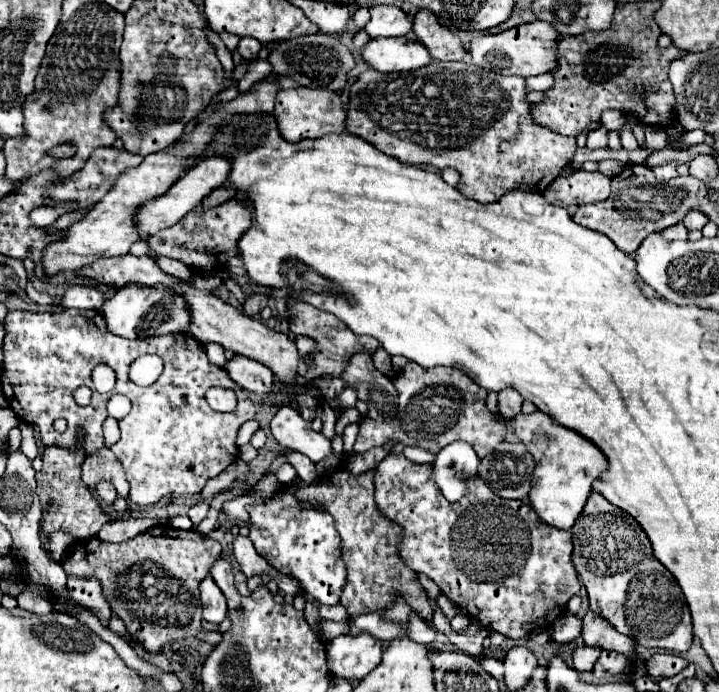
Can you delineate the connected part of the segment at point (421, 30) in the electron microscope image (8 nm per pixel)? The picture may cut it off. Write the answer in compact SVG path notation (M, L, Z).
M421 9L415 15L415 25L413 31L419 39L419 43L423 43L427 47L427 51L431 53L433 59L437 61L465 61L465 45L461 43L461 39L457 35L453 35L447 27L443 27L435 15L431 15L431 11Z

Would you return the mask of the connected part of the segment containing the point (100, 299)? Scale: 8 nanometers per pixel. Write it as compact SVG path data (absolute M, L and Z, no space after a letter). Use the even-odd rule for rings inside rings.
M75 285L69 287L61 307L73 307L73 309L99 309L105 303L105 295L101 291L97 291L95 287L87 287L87 285Z

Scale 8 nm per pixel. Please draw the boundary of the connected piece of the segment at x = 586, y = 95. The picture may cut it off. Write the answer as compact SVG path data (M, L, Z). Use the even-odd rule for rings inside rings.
M655 1L655 3L617 3L615 15L613 15L613 25L607 31L589 31L589 33L583 33L573 39L561 39L557 45L557 57L561 59L561 63L559 63L559 69L555 71L555 87L545 93L547 101L537 103L533 107L531 113L535 115L535 121L543 127L549 127L555 133L569 135L569 137L577 137L589 123L599 121L601 113L607 109L621 109L623 113L639 115L639 119L643 119L649 125L665 127L669 123L669 117L673 121L675 119L675 95L673 95L673 87L667 77L667 71L669 71L671 61L681 59L685 55L685 51L679 51L673 45L663 51L659 49L657 39L659 39L661 31L653 19L653 15L659 7L661 7L659 1ZM611 57L615 57L617 63L609 63Z

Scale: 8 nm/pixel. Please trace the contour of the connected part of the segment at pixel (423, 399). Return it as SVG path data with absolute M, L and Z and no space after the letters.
M407 363L393 379L399 393L399 413L391 423L379 423L365 417L359 423L355 451L363 453L371 447L383 445L391 439L403 445L421 447L439 453L445 445L461 439L467 441L479 459L487 457L501 441L505 441L507 421L485 407L487 391L475 385L463 371L453 367L423 369L417 363Z

